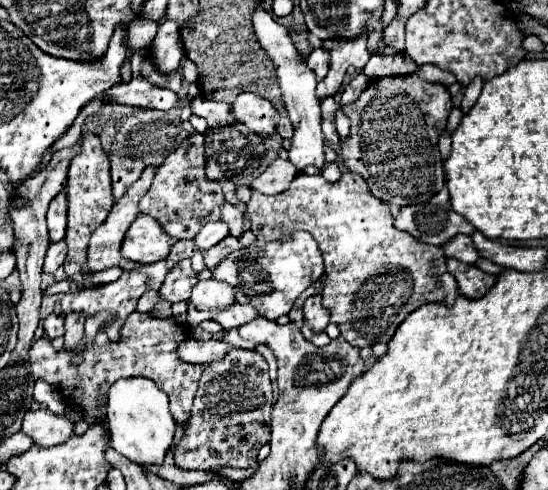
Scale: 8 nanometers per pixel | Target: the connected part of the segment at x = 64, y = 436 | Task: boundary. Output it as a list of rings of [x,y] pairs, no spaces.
[[[38,409],[28,411],[22,423],[22,431],[26,435],[32,435],[36,445],[54,447],[68,441],[68,437],[74,433],[74,421],[66,413],[58,415],[50,409]]]

